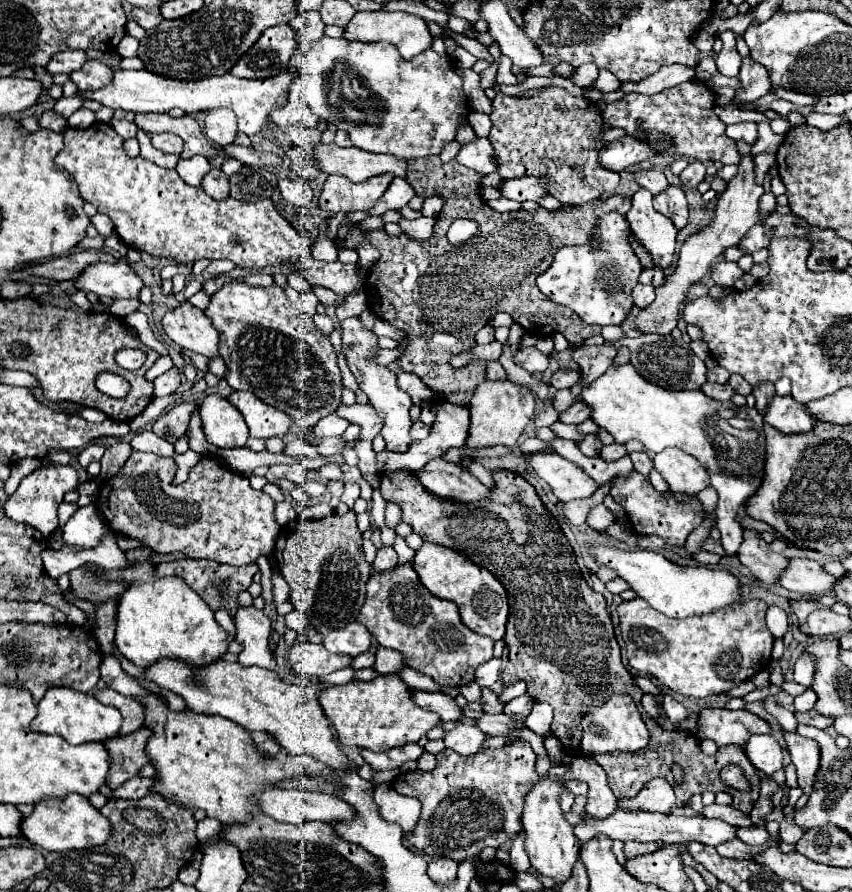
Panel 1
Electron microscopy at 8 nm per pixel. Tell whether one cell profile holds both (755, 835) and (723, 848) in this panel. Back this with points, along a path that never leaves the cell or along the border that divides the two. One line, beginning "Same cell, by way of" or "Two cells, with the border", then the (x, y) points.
Two cells, with the border (737, 838), (740, 838), (742, 841), (748, 842), (749, 844), (751, 844), (751, 846), (758, 846), (766, 843), (769, 835)

